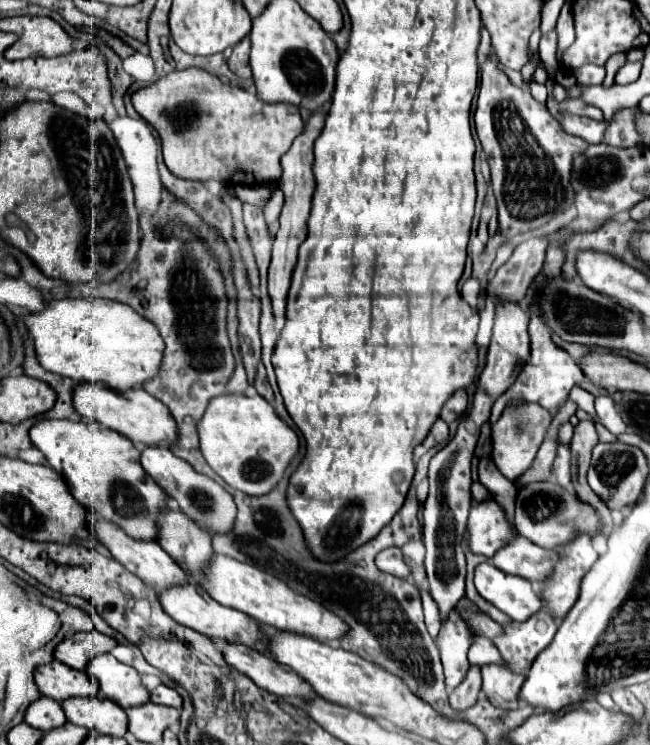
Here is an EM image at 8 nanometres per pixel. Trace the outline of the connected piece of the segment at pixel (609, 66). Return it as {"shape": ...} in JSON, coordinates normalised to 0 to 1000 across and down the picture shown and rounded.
{"shape":[[[949,71],[946,77],[937,77],[937,79],[934,79],[934,85],[931,85],[931,95],[934,95],[934,101],[931,101],[928,114],[937,117],[937,114],[946,111],[946,101],[949,101],[949,95],[962,87],[962,82],[965,82],[962,71]]]}

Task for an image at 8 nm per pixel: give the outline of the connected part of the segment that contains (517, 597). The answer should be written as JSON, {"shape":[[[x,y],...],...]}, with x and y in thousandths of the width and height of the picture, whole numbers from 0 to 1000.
{"shape":[[[752,753],[731,761],[731,788],[740,801],[755,807],[789,834],[808,834],[832,817],[832,804],[811,777],[771,769]]]}

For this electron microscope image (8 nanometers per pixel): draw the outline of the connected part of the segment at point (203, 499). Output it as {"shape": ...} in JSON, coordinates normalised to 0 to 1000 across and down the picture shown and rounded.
{"shape":[[[229,600],[217,608],[217,624],[220,630],[238,643],[245,654],[251,654],[260,667],[266,667],[275,675],[275,686],[288,691],[294,699],[300,699],[306,707],[312,707],[322,715],[352,715],[358,713],[358,702],[365,694],[365,678],[352,659],[346,659],[337,648],[331,648],[325,640],[303,635],[288,619],[269,613],[263,603],[257,600]]]}

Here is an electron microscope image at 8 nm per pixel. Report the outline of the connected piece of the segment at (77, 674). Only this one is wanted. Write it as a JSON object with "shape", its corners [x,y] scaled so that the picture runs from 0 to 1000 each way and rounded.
{"shape":[[[78,887],[54,898],[54,917],[60,928],[88,944],[106,936],[146,936],[152,930],[152,917],[146,909],[131,906],[131,901],[109,898],[94,887]]]}

